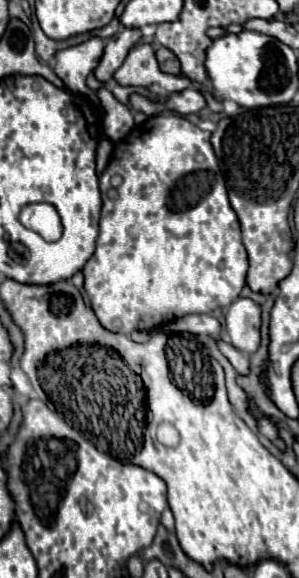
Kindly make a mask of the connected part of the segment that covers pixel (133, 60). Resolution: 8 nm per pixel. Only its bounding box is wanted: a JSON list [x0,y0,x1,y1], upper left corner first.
[114,44,192,95]

